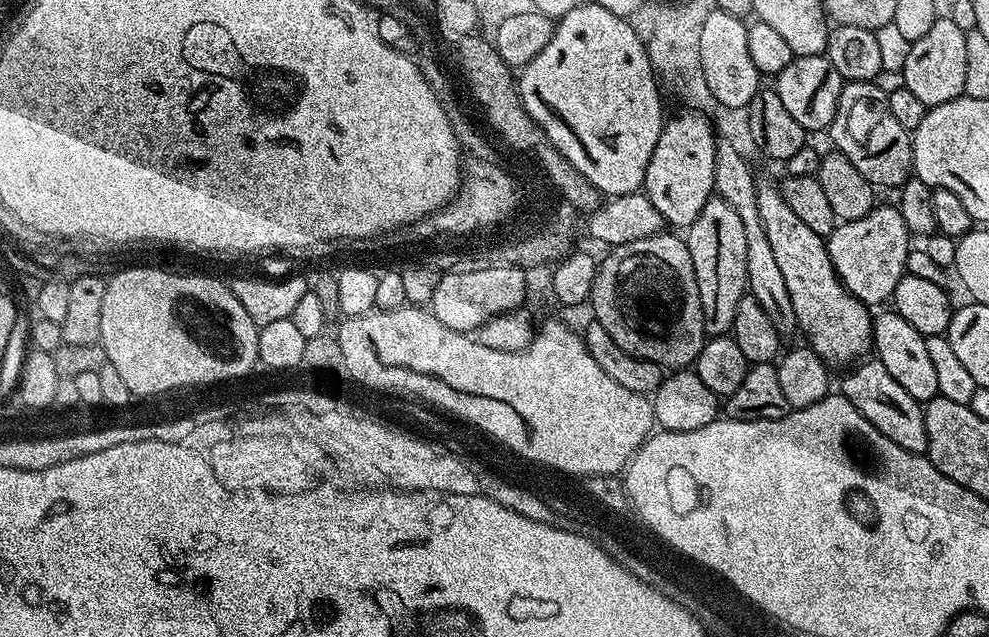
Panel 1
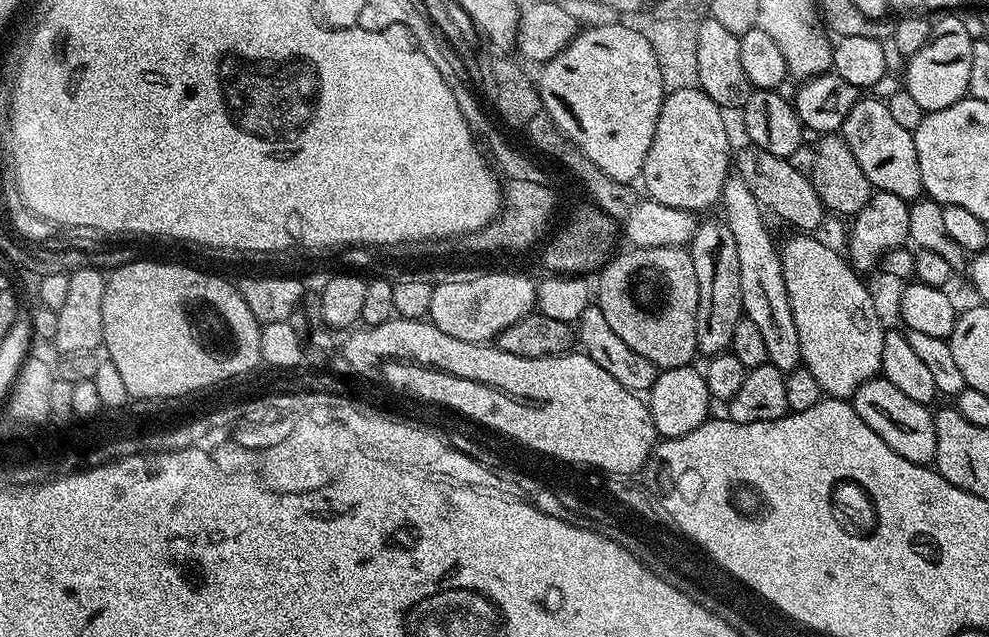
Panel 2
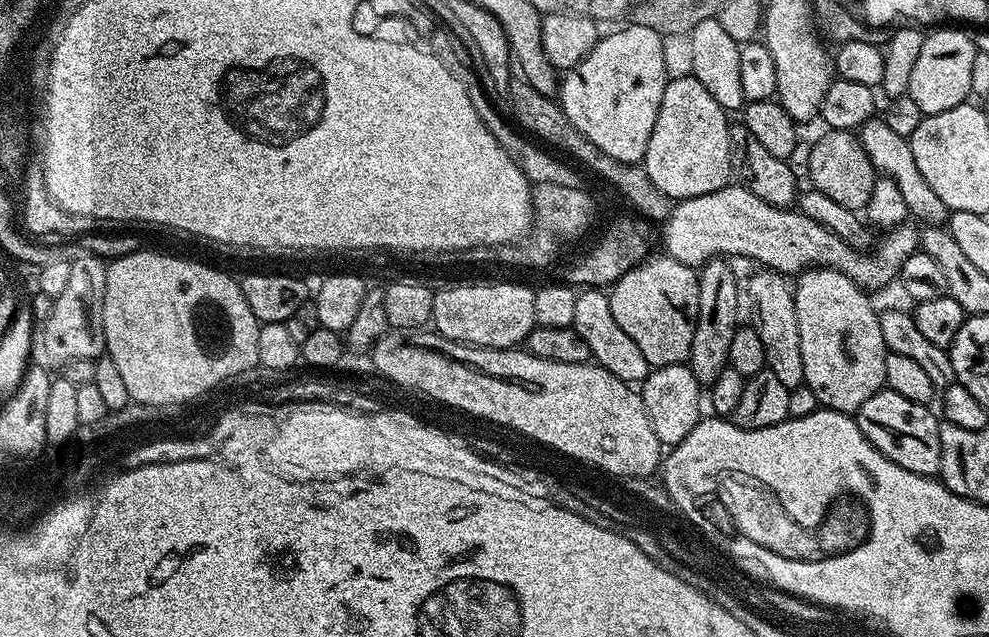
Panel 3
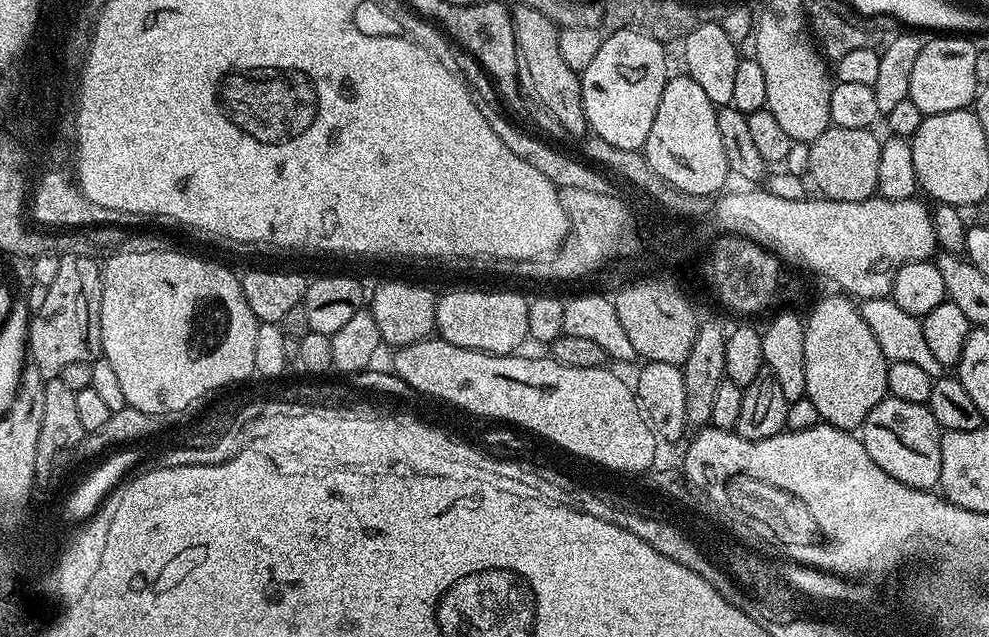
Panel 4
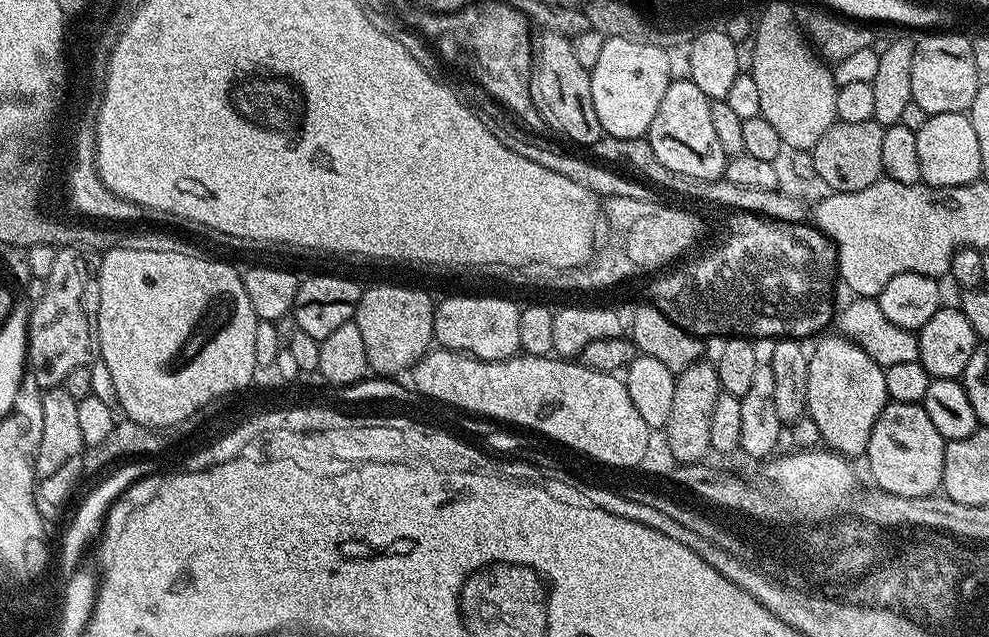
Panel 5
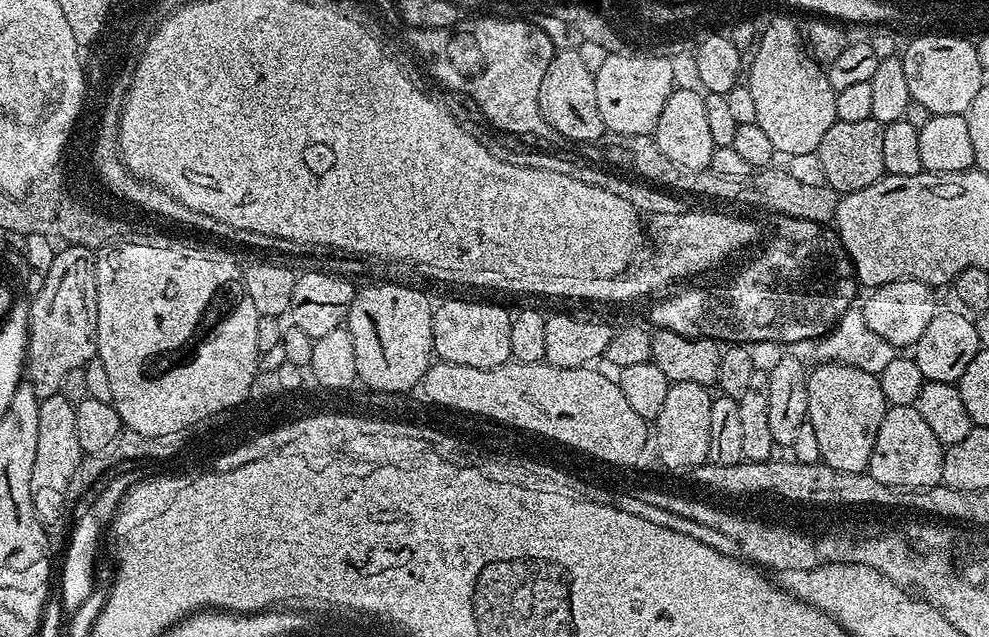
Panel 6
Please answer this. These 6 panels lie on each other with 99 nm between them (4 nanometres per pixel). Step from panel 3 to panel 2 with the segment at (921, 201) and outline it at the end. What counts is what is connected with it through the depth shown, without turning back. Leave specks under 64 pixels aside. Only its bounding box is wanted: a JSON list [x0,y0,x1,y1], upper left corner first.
[842,98,925,202]

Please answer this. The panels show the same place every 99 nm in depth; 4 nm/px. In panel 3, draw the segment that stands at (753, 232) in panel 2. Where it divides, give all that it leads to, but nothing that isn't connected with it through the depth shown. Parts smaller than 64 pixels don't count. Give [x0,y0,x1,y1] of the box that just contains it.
[746,269,805,389]

